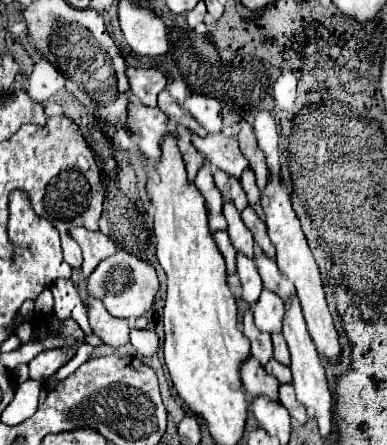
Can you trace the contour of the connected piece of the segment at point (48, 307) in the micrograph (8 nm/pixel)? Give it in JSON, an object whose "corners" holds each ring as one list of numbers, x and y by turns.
{"corners":[[49,288,42,291,39,296,35,299,34,311,38,314,48,314,52,311,54,307,54,298,52,292]]}

